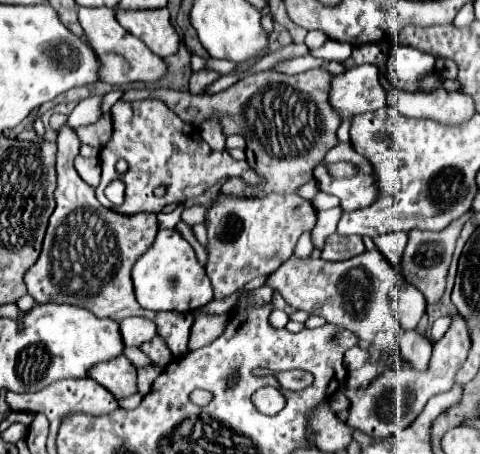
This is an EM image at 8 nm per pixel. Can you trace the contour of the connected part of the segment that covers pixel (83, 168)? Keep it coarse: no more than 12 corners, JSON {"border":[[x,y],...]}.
{"border":[[76,157],[78,175],[90,185],[100,183],[100,159]]}

